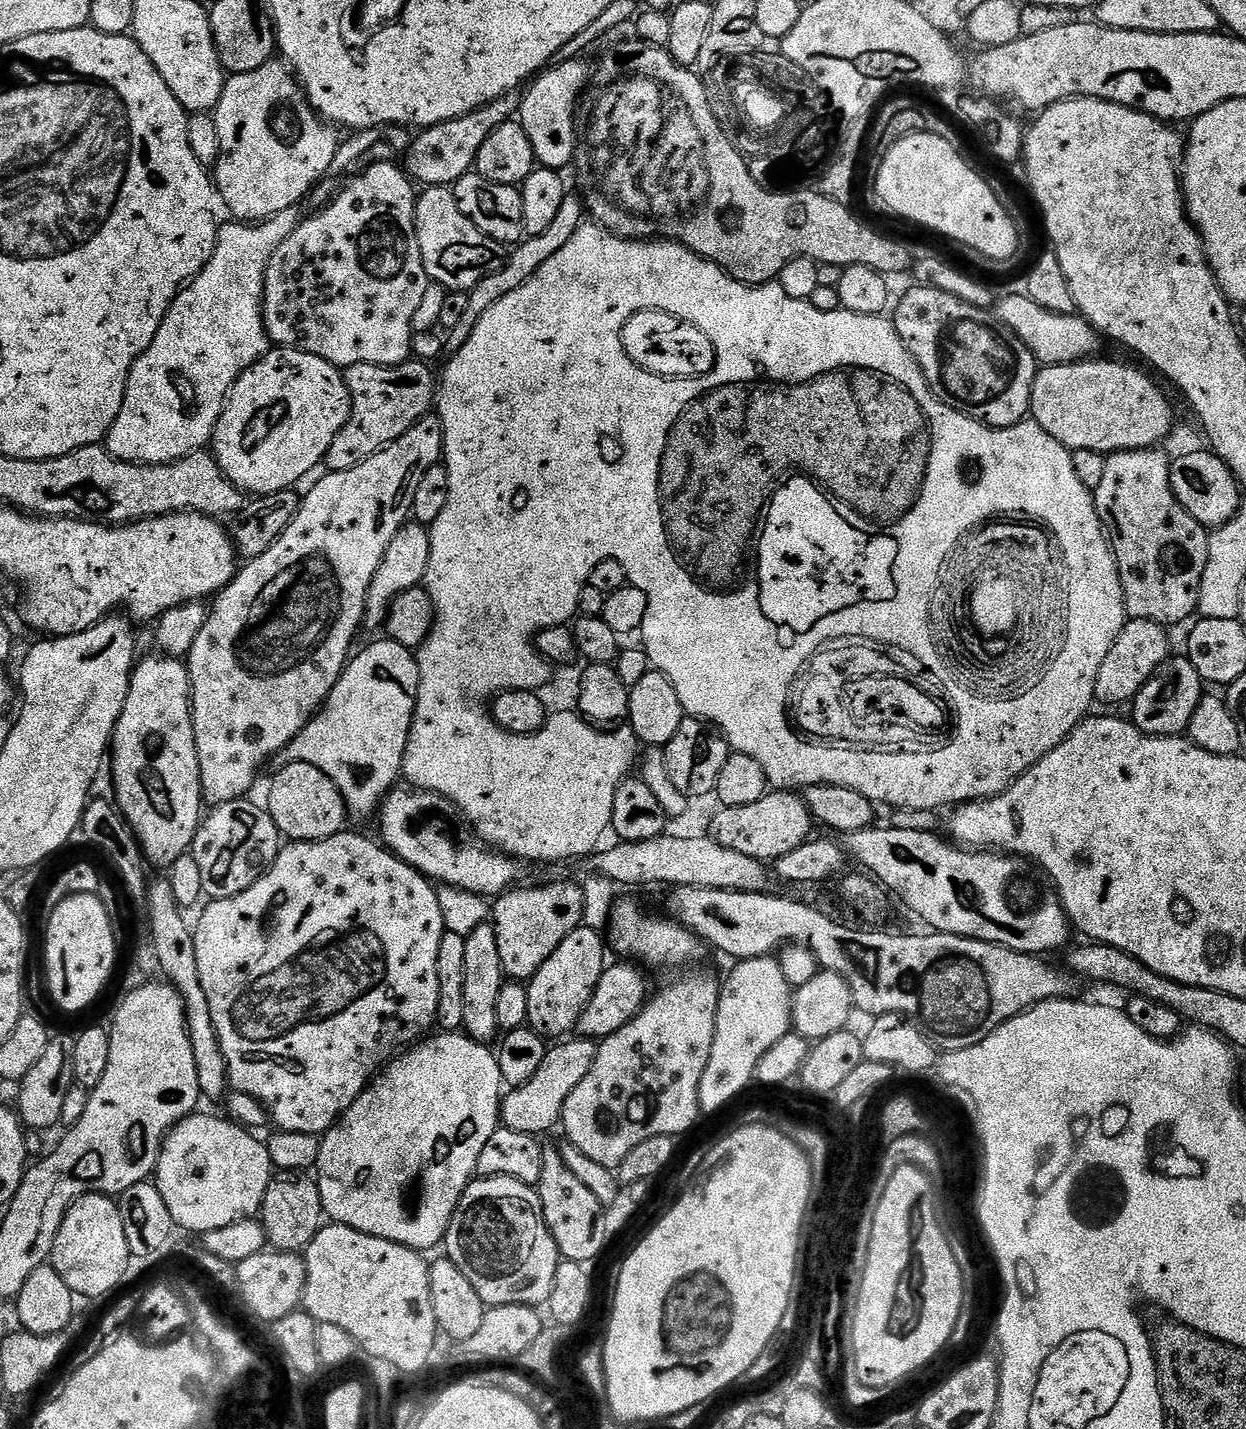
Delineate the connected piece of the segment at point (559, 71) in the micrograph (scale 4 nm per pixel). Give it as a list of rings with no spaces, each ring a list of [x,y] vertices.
[[[560,60],[539,73],[527,85],[528,93],[525,91],[520,99],[518,123],[526,130],[526,138],[530,138],[530,146],[539,167],[564,170],[567,164],[569,167],[575,161],[578,143],[576,99],[585,95],[589,84],[590,72],[588,76],[588,68],[584,62]]]

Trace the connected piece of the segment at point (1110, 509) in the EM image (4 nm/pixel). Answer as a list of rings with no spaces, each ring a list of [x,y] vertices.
[[[1159,447],[1143,448],[1142,450],[1126,450],[1125,452],[1113,452],[1108,456],[1106,471],[1102,473],[1102,482],[1094,490],[1096,497],[1096,513],[1104,531],[1108,533],[1108,542],[1112,546],[1112,552],[1116,555],[1118,574],[1122,582],[1122,594],[1124,595],[1124,610],[1128,620],[1149,620],[1155,624],[1171,626],[1180,624],[1187,616],[1195,617],[1198,612],[1198,590],[1202,590],[1202,573],[1206,571],[1206,554],[1208,553],[1209,529],[1203,528],[1192,515],[1178,502],[1178,498],[1172,489],[1172,460],[1166,453],[1160,452]]]

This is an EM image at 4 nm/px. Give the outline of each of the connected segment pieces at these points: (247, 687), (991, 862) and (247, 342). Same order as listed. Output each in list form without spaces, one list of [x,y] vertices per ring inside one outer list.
[[[429,414],[423,416],[414,426],[410,426],[410,430],[402,434],[402,438],[388,444],[378,454],[366,458],[366,462],[345,472],[324,474],[324,477],[308,493],[303,493],[298,514],[294,522],[286,526],[282,538],[278,538],[278,542],[274,542],[274,546],[270,546],[266,554],[258,554],[258,558],[247,561],[237,571],[236,577],[211,601],[206,626],[202,626],[202,631],[198,633],[198,638],[186,657],[192,683],[192,721],[194,722],[194,742],[198,750],[200,787],[203,799],[207,803],[209,800],[209,805],[225,804],[231,800],[247,797],[252,783],[256,780],[256,775],[263,770],[264,764],[266,768],[272,757],[277,756],[309,724],[326,702],[330,690],[334,690],[338,678],[344,672],[345,664],[350,659],[350,653],[353,651],[352,643],[356,640],[356,631],[361,631],[364,623],[366,594],[370,590],[370,582],[374,582],[374,574],[378,574],[378,566],[382,566],[386,546],[390,546],[390,542],[394,542],[394,534],[398,534],[398,530],[409,523],[414,494],[418,491],[418,482],[422,482],[422,474],[426,474],[426,470],[430,470],[435,464],[441,463],[443,455],[442,422],[439,415]]]
[[[873,826],[847,833],[843,837],[842,847],[851,859],[853,856],[865,868],[861,868],[865,873],[875,877],[889,893],[897,892],[901,902],[914,915],[921,916],[929,924],[929,929],[1001,944],[1003,948],[1029,954],[1048,954],[1044,952],[1052,952],[1060,947],[1063,949],[1069,943],[1070,921],[1059,896],[1043,879],[1040,881],[1032,873],[1033,865],[1023,856],[1010,856],[995,850],[969,850],[945,840],[936,832]]]
[[[299,207],[287,208],[279,212],[277,216],[272,216],[263,222],[228,222],[232,224],[221,223],[217,227],[216,245],[214,254],[210,254],[210,262],[206,262],[204,269],[180,289],[180,293],[176,295],[174,302],[168,308],[162,326],[158,326],[158,334],[154,334],[154,342],[150,342],[148,349],[137,358],[130,370],[122,410],[106,437],[106,447],[111,456],[134,464],[170,464],[173,460],[181,460],[183,456],[190,455],[191,452],[199,452],[209,447],[214,430],[218,426],[218,418],[224,412],[224,403],[232,393],[232,388],[238,382],[238,378],[247,368],[254,366],[270,351],[268,331],[264,325],[264,279],[274,250],[278,250],[278,246],[286,238],[290,238],[292,231],[300,225],[302,219],[300,211]]]

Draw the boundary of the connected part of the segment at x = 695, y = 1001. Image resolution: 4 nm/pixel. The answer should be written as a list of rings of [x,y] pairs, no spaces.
[[[684,972],[677,980],[670,981],[665,988],[660,988],[657,992],[655,989],[644,1009],[626,1026],[622,1026],[622,1030],[605,1036],[603,1040],[599,1041],[596,1057],[590,1066],[590,1074],[586,1074],[586,1078],[582,1078],[582,1082],[578,1082],[578,1090],[574,1090],[574,1094],[570,1094],[570,1098],[566,1098],[562,1129],[564,1128],[565,1134],[568,1135],[565,1136],[567,1143],[578,1146],[578,1150],[582,1150],[582,1154],[586,1154],[586,1158],[594,1158],[594,1162],[598,1162],[598,1166],[606,1166],[616,1170],[619,1169],[622,1158],[626,1158],[626,1154],[630,1154],[630,1150],[634,1150],[634,1146],[646,1142],[646,1138],[654,1138],[655,1136],[680,1138],[683,1137],[683,1132],[688,1132],[695,1126],[696,1119],[701,1119],[702,1116],[698,1086],[702,1086],[702,1074],[706,1070],[706,1062],[710,1062],[710,1050],[714,1046],[720,986],[721,981],[719,979],[715,980],[708,972]]]

